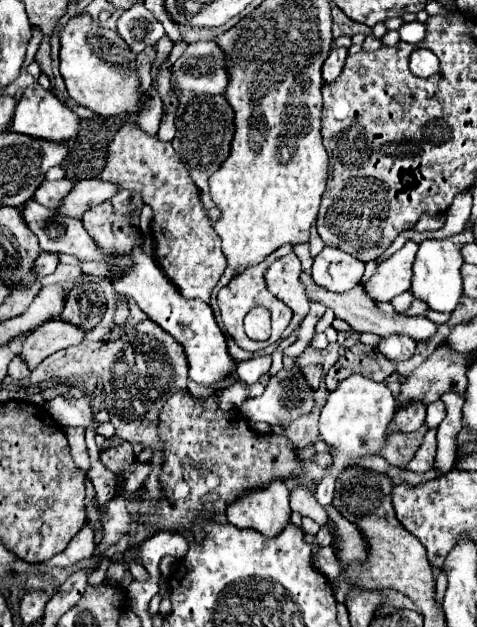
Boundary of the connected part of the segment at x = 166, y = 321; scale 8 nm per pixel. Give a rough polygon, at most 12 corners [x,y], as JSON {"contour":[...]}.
{"contour":[[132,250],[110,282],[184,348],[190,380],[236,372],[210,304],[186,300],[156,260]]}

